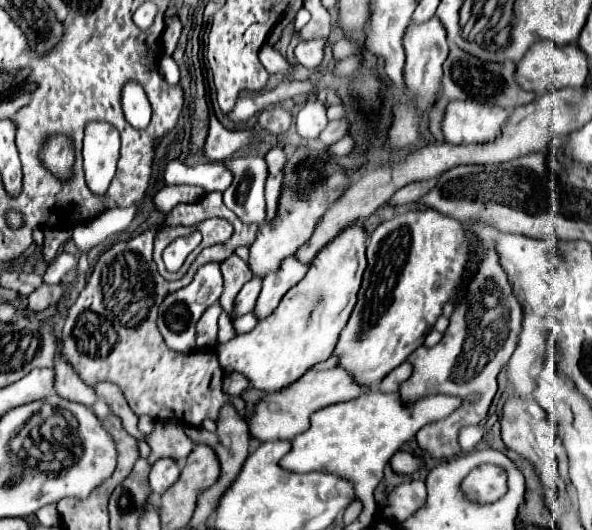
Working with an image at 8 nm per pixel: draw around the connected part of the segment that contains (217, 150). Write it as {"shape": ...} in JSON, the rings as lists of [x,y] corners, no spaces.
{"shape":[[[211,111],[211,115],[209,115],[209,131],[207,131],[207,137],[205,137],[205,147],[203,147],[203,155],[209,161],[217,163],[217,161],[229,159],[229,157],[233,157],[233,155],[237,155],[237,153],[241,153],[245,149],[251,149],[255,145],[259,145],[259,141],[255,139],[253,133],[249,133],[249,131],[227,131],[227,129],[223,129],[223,125],[217,121],[217,117]]]}

